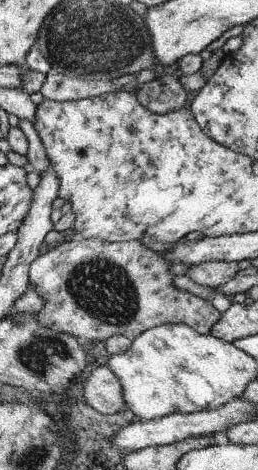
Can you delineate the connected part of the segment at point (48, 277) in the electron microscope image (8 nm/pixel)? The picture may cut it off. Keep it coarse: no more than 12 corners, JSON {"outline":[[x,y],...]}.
{"outline":[[64,242],[28,280],[41,326],[98,351],[182,323],[211,300],[175,288],[141,242]]}

